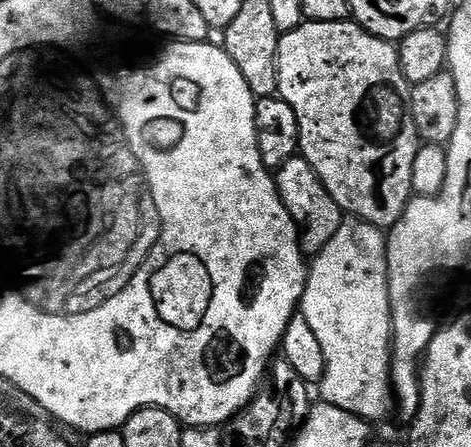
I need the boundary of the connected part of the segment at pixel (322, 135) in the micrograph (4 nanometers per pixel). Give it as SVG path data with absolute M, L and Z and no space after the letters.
M351 19L304 20L296 29L280 36L275 70L279 80L277 95L293 107L299 128L298 152L310 163L327 196L332 197L348 214L356 213L359 216L356 218L380 231L390 230L406 209L413 193L411 160L416 151L416 146L411 145L407 138L409 125L405 120L404 98L402 101L395 90L395 76L399 72L398 48L390 41L374 37Z

